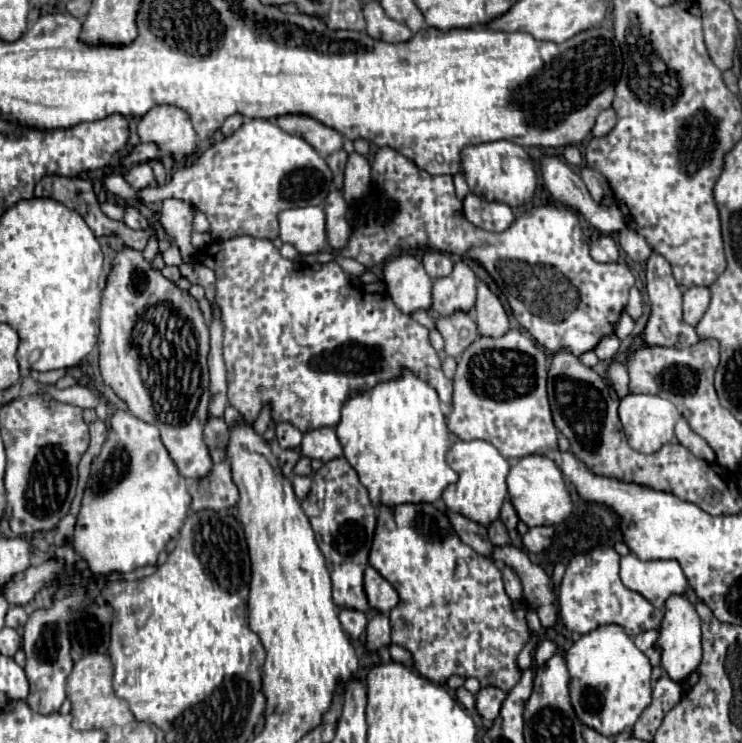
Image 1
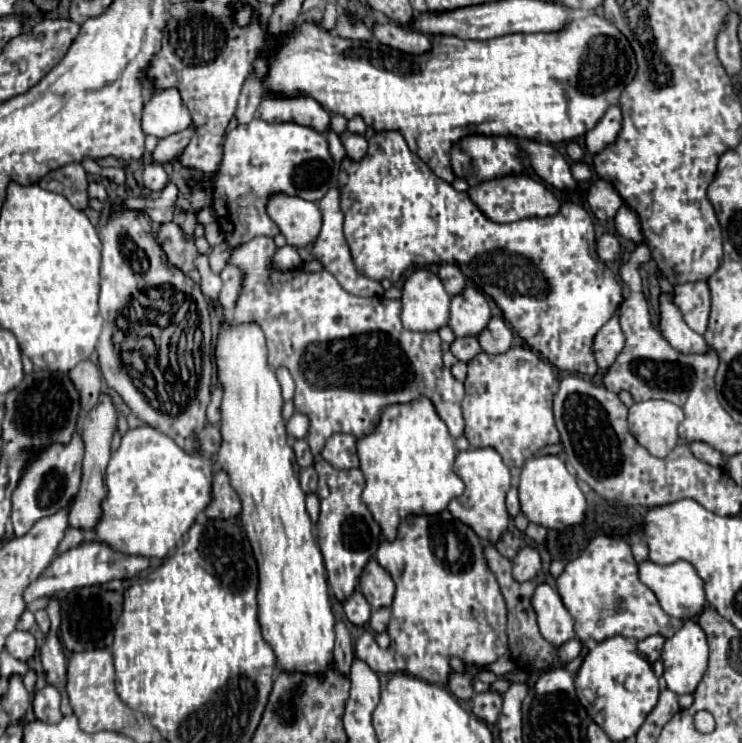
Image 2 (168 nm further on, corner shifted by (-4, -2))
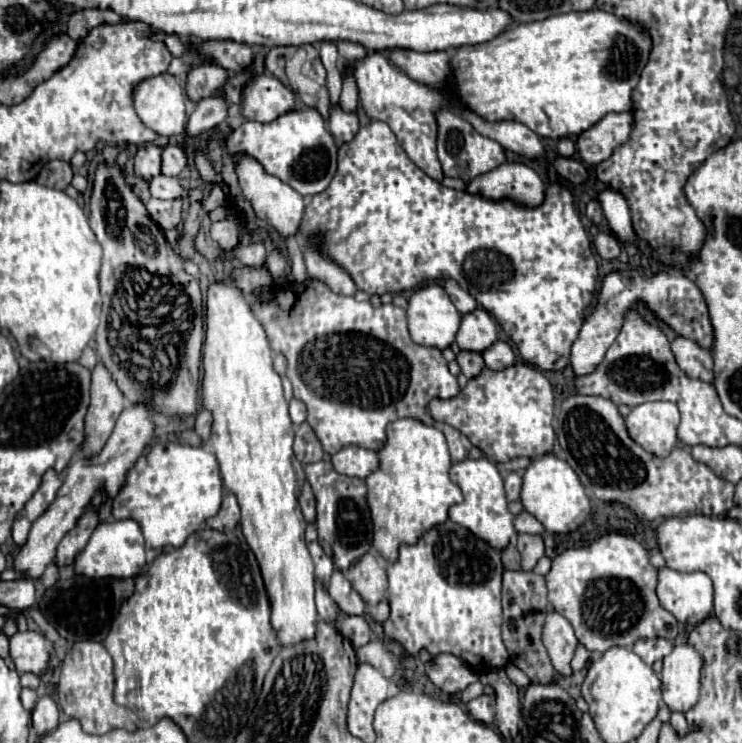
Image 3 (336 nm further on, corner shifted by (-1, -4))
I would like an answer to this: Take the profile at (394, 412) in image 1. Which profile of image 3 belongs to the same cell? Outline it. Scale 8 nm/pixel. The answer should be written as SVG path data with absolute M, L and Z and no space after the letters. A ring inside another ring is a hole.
M403 417L387 425L387 441L383 449L377 453L379 457L379 469L367 475L367 505L371 511L371 521L373 521L373 547L387 559L395 561L397 559L397 549L399 545L407 543L411 545L425 533L425 529L431 529L433 525L439 525L441 521L447 519L447 509L455 503L463 501L461 489L449 479L449 469L451 469L451 457L447 449L445 435L437 431L435 427L429 427L421 423L419 419L413 417Z

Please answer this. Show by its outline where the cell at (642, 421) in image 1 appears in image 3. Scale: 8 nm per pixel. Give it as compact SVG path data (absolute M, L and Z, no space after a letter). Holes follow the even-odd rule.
M669 401L643 403L631 409L625 417L629 437L639 443L645 451L667 457L677 445L679 409Z

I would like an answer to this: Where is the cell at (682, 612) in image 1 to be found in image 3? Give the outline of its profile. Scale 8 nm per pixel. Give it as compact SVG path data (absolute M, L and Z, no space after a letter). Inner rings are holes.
M689 643L675 645L673 651L663 657L661 687L665 705L671 711L687 711L697 703L699 679L701 679L703 657Z

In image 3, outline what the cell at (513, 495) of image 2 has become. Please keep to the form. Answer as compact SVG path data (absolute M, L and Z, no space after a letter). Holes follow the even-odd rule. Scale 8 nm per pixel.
M511 471L509 477L505 479L505 491L507 491L507 501L517 501L519 499L519 493L521 493L521 477Z

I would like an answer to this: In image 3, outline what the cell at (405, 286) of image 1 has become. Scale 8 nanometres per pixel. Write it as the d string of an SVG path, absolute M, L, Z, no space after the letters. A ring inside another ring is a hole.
M433 283L433 285L425 285L411 293L409 303L407 303L407 321L409 321L409 333L411 333L413 341L417 341L419 345L425 345L425 347L445 349L455 339L455 333L461 323L461 313L455 309L455 305L451 303L445 289L437 283Z

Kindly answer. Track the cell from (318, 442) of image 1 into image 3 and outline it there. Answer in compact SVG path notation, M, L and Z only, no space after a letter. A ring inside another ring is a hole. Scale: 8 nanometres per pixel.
M347 445L331 457L331 463L341 475L365 479L373 469L377 469L377 453L359 445Z

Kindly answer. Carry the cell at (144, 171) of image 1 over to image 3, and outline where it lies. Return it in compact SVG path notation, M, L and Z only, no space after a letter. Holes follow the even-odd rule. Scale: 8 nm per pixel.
M167 175L153 177L149 181L149 191L157 199L173 199L173 197L183 195L183 187L179 185L179 181L175 177L167 177Z

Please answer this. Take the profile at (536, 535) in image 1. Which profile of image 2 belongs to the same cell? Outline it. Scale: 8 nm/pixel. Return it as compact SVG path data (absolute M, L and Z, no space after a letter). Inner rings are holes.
M528 523L526 531L524 531L534 543L542 543L546 539L546 529L542 525L536 525L536 523Z

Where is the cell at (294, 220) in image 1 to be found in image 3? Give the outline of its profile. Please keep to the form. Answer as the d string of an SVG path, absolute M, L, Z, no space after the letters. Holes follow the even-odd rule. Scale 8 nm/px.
M239 157L235 167L237 167L239 187L243 191L243 197L247 201L251 201L251 205L255 209L255 215L261 221L265 221L267 225L275 227L283 237L297 235L299 227L301 227L301 221L303 221L303 213L305 213L305 201L303 201L303 197L295 189L291 189L289 185L285 185L283 181L279 181L277 177L267 175L261 169L261 165L257 161L253 161L251 157Z

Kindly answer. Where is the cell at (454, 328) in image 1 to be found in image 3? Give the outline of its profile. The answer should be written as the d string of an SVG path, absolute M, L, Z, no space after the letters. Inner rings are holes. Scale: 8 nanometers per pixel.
M461 351L457 355L457 363L459 363L459 367L467 379L475 377L485 367L481 353L473 353L473 351Z

